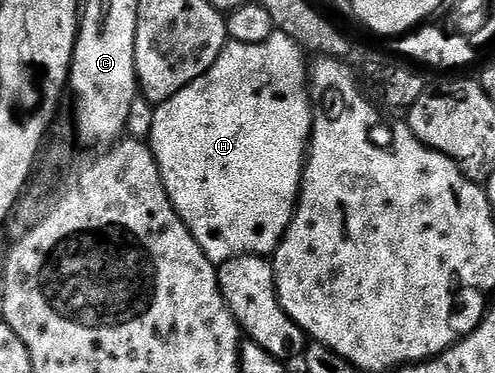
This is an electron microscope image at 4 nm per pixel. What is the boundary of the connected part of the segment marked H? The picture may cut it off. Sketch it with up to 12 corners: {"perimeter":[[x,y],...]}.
{"perimeter":[[281,33],[154,107],[164,189],[215,265],[273,256],[316,111]]}

